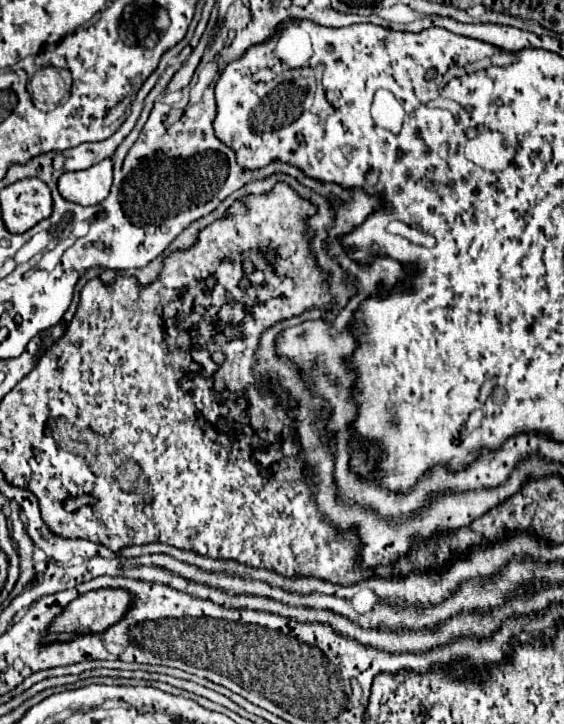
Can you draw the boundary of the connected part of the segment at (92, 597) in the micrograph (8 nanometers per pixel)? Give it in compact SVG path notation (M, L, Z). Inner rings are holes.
M98 589L80 595L72 605L72 631L100 631L122 619L130 607L130 597L122 589Z

